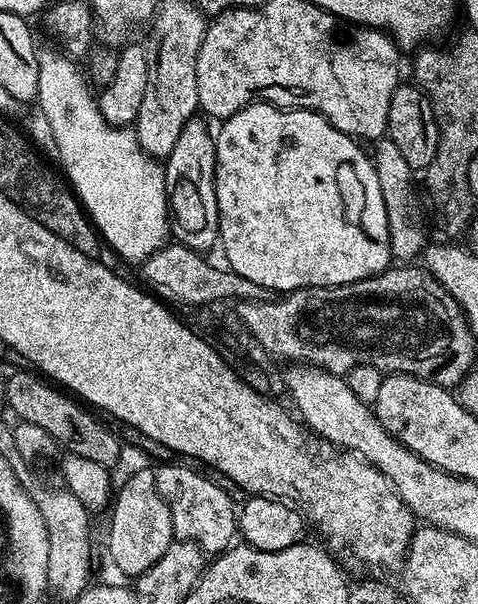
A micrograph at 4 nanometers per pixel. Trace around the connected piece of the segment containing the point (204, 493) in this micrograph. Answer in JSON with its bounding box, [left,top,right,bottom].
[154,465,236,556]

